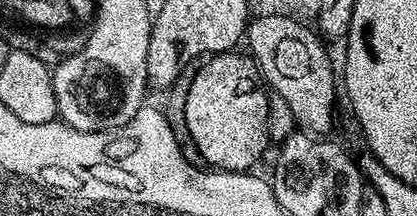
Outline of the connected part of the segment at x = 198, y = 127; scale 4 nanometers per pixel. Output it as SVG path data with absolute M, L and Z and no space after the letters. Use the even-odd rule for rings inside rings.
M235 50L211 55L196 74L192 90L188 90L186 103L186 121L192 130L193 140L200 146L200 154L204 154L211 169L224 172L245 172L253 169L253 164L265 154L266 147L271 147L272 144L268 130L270 96L265 87L258 88L260 73L253 59L246 54L241 56L240 53L241 51Z

